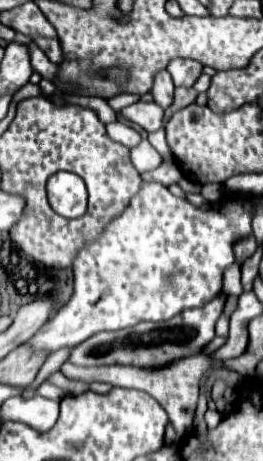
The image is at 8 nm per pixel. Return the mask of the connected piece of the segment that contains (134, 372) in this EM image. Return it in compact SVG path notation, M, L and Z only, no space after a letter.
M195 354L191 358L179 358L179 362L171 362L171 366L163 366L163 370L143 370L137 366L75 366L71 362L61 364L61 372L71 380L83 380L83 382L107 382L111 386L121 388L137 388L147 390L169 414L169 420L173 422L177 436L183 438L193 428L193 414L185 414L185 410L193 410L197 406L199 396L199 380L203 372L213 364L205 354Z

